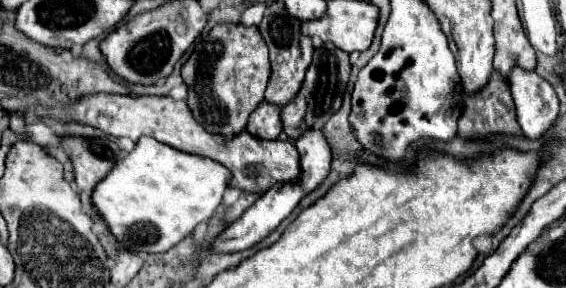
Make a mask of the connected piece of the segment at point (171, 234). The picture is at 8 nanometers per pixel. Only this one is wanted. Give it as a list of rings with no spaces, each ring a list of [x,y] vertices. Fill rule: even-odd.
[[[142,136],[136,142],[136,148],[122,160],[114,164],[114,168],[104,176],[92,190],[92,206],[96,214],[104,220],[108,232],[118,242],[120,248],[134,254],[158,254],[168,252],[180,240],[184,240],[200,222],[208,222],[216,208],[222,202],[222,194],[228,188],[228,178],[232,174],[228,168],[200,156],[192,156],[180,152],[168,144],[162,144],[154,138]]]

